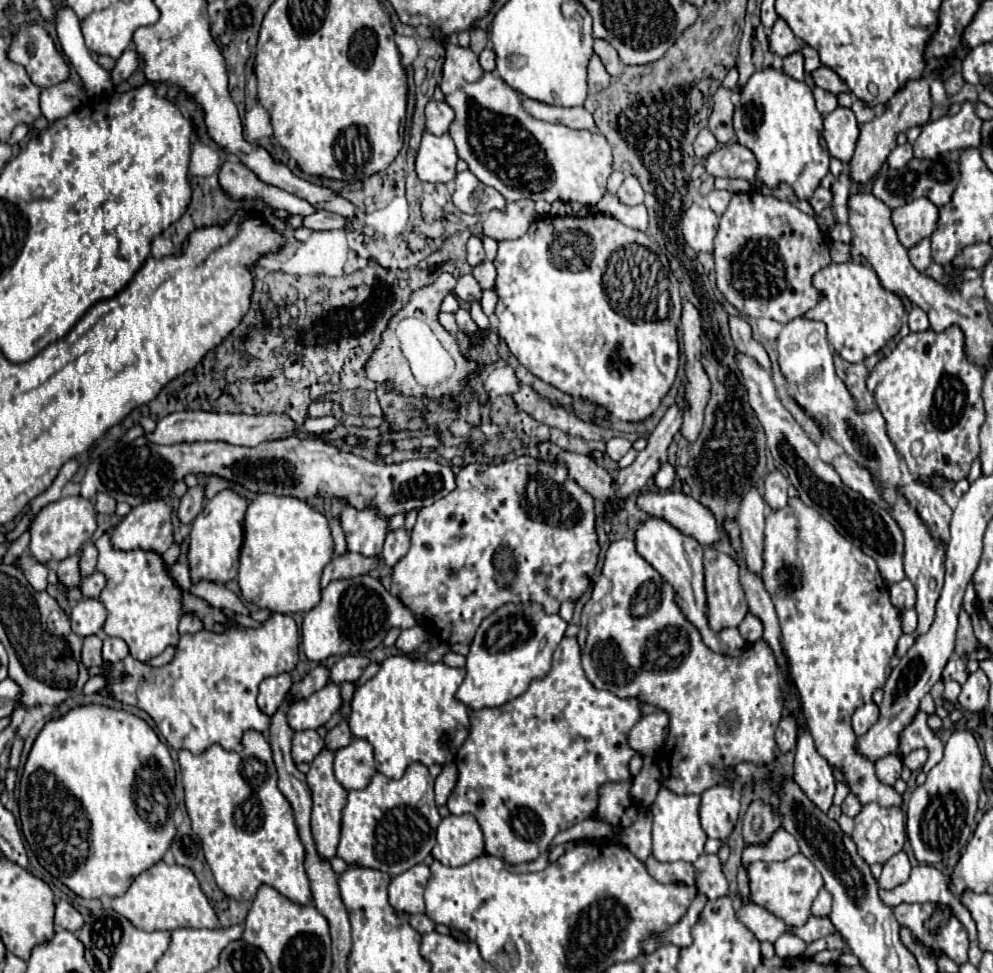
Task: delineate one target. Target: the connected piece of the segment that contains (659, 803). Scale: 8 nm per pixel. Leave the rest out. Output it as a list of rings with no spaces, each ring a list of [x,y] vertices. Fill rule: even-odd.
[[[659,789],[657,799],[651,805],[653,813],[653,857],[661,863],[689,861],[695,863],[703,853],[707,835],[699,823],[699,795],[675,795],[667,789]]]

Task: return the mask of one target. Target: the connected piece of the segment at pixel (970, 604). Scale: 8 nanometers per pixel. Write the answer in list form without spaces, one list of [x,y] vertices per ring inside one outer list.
[[[973,581],[967,585],[962,607],[969,615],[971,615],[975,611],[975,605],[977,603],[976,593],[973,585]]]

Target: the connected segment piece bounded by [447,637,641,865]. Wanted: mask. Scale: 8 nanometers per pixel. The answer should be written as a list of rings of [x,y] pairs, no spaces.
[[[565,637],[559,643],[553,669],[545,679],[533,681],[523,695],[501,707],[469,711],[469,719],[471,731],[456,755],[458,779],[447,807],[453,815],[471,813],[483,829],[485,853],[509,865],[537,859],[561,831],[563,811],[583,811],[583,819],[593,817],[599,785],[631,779],[629,759],[635,751],[627,745],[627,733],[641,719],[641,703],[597,691],[581,669],[575,637]]]

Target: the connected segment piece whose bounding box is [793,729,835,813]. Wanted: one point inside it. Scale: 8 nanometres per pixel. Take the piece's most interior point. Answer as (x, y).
(812, 773)

